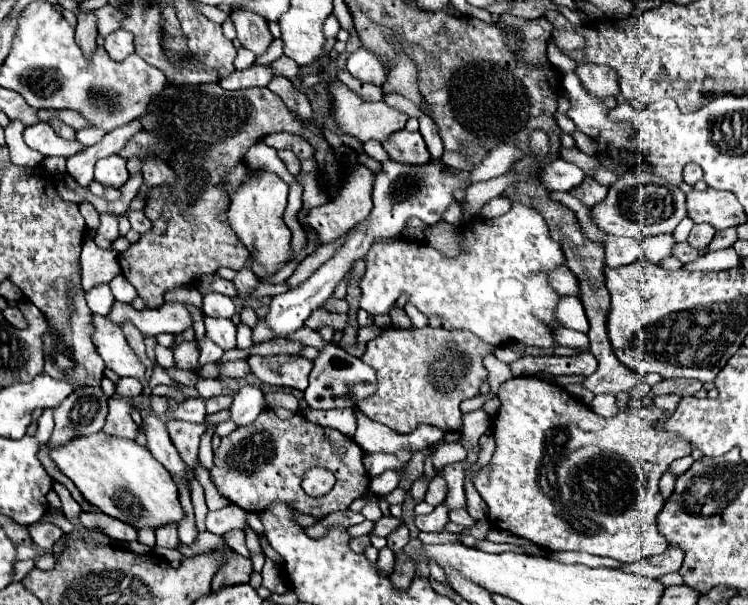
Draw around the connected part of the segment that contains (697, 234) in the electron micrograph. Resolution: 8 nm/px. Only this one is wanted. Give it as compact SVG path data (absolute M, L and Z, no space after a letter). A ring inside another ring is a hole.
M695 224L695 226L691 228L691 234L689 234L687 242L689 242L693 248L703 248L703 246L707 246L707 244L711 242L713 234L715 234L715 228L713 228L711 224Z

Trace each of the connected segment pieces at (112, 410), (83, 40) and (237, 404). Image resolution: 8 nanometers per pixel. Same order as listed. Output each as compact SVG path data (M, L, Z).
M113 396L109 400L109 414L107 414L107 422L103 426L105 432L109 432L111 436L121 436L121 438L135 438L137 434L137 424L131 418L133 406L119 396Z
M79 10L77 28L75 28L75 40L77 40L79 48L85 52L85 58L91 58L91 54L97 50L95 38L97 38L97 26L95 26L93 12L81 12Z
M245 384L239 388L239 392L233 396L231 404L231 420L237 426L251 424L261 412L265 410L265 394L261 388L253 384Z

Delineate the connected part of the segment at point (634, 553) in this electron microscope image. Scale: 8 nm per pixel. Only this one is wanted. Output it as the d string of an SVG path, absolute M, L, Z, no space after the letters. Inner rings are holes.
M525 376L503 382L497 398L501 400L501 410L493 420L497 448L489 466L473 480L477 492L489 506L489 522L493 528L507 530L551 552L581 550L609 556L623 564L665 552L669 544L657 532L655 522L663 508L659 480L673 460L691 454L691 446L681 436L653 432L651 422L665 418L667 414L663 410L675 410L681 396L657 396L651 408L627 408L617 416L601 418L589 406L571 398L561 386ZM647 484L651 484L649 498L645 496Z

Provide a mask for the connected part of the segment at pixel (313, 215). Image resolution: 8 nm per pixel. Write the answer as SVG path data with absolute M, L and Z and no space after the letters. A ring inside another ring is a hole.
M355 166L347 178L345 178L345 186L343 186L343 192L341 192L341 198L337 198L335 202L327 202L323 206L317 206L317 208L311 208L305 216L305 222L311 224L317 234L319 234L319 240L321 244L329 244L337 238L341 238L345 232L349 232L357 222L365 220L367 214L371 212L373 204L371 204L371 190L373 190L373 172L365 166Z

